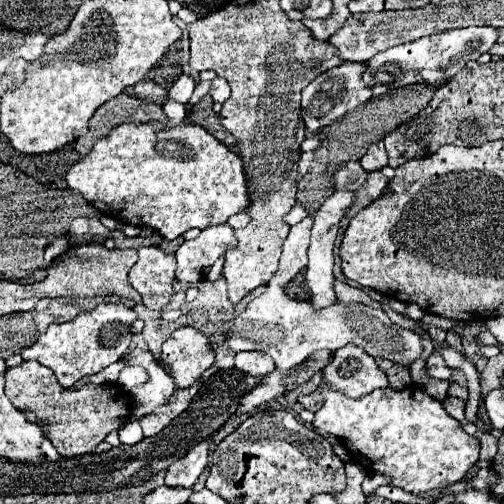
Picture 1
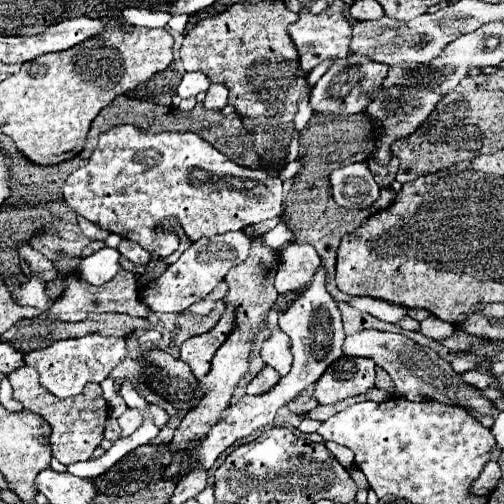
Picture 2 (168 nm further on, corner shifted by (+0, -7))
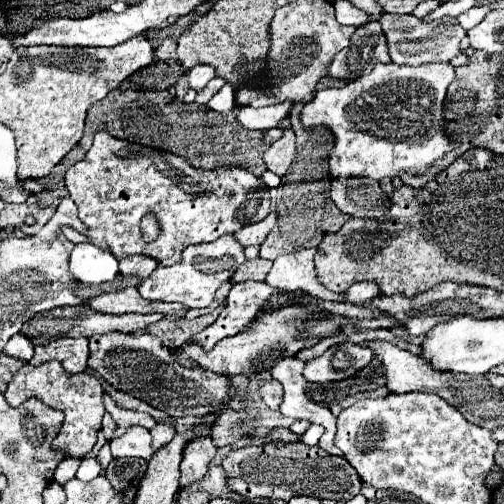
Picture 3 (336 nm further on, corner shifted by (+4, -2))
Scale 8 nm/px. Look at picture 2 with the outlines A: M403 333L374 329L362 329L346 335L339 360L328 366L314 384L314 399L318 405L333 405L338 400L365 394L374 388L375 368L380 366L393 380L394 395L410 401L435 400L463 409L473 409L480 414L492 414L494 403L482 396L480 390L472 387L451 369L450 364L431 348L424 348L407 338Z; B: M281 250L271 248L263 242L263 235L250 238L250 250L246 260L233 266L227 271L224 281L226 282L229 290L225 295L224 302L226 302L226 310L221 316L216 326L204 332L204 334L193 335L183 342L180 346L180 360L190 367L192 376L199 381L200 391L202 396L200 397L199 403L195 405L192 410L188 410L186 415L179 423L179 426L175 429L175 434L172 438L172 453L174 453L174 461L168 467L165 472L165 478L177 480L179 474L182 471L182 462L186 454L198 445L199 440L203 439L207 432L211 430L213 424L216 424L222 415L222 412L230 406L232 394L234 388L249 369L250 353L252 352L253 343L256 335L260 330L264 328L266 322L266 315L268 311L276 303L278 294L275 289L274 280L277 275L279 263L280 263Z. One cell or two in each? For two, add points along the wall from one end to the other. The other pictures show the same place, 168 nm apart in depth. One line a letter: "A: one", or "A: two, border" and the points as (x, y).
A: two, border (344, 355), (369, 357), (376, 364)
B: two, border (226, 305), (228, 304), (233, 311), (231, 328), (215, 349), (210, 367), (200, 381)

